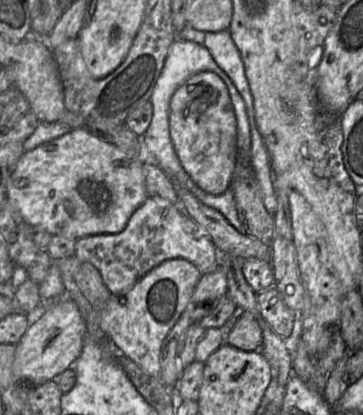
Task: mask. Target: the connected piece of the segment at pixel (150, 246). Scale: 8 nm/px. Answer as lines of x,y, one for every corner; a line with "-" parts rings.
149,196
136,209
122,232
90,235
76,240
74,255
80,261
92,264
99,271
112,295
125,294
146,273
166,260
185,259
195,265
202,275
215,271
220,265
220,253
206,230
193,221
179,205
156,196

